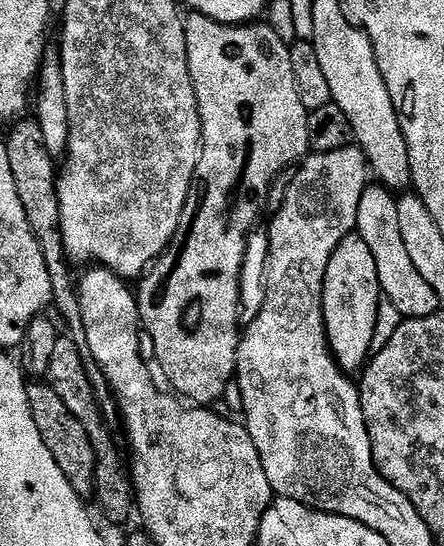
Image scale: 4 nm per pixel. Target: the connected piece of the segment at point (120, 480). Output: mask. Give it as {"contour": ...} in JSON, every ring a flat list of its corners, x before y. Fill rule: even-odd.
{"contour":[[68,336,58,337,55,352,51,355,51,368,47,375,48,385,67,404,71,416,83,424,87,436,91,436,91,448,95,448,95,499,101,505,101,510,113,522,125,522,135,514,135,491,131,481,127,462,121,459,121,450,113,439,110,423,105,421,101,414,100,404,92,390,91,381,88,380,87,368,84,366,83,356,77,351,75,344]]}

